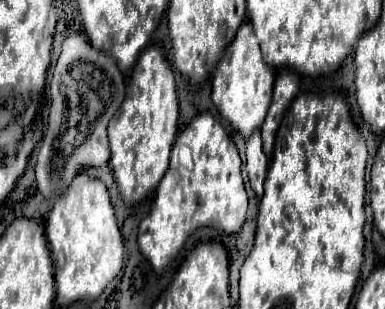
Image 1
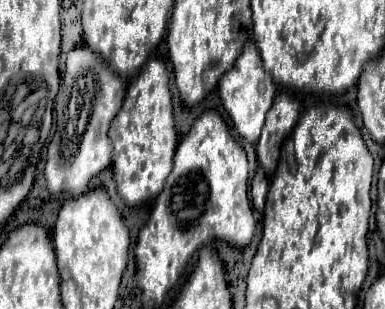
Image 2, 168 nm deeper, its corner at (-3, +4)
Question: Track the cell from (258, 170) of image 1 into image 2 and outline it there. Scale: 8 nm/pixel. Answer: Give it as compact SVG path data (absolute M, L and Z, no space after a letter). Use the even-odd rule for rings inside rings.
M258 168L254 180L252 180L252 186L250 186L250 192L252 192L252 204L258 212L264 210L264 204L266 204L266 194L268 194L268 178L266 174L262 172L262 168Z

